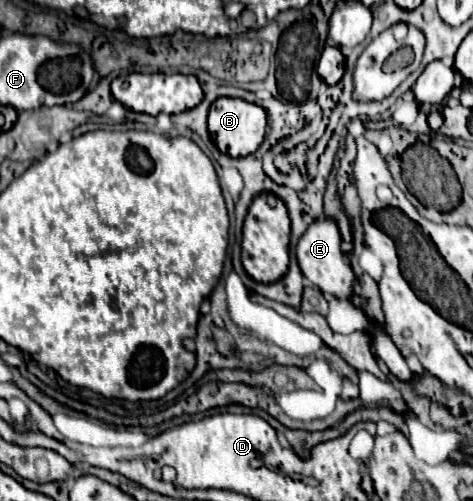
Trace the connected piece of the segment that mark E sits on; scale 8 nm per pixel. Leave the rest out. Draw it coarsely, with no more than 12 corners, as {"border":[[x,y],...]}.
{"border":[[335,218],[315,220],[297,244],[303,276],[353,302],[359,278]]}

